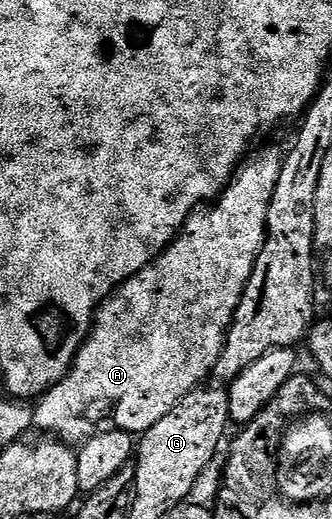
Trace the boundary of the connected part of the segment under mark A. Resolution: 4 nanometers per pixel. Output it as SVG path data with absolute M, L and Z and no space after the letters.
M257 149L238 166L230 184L213 203L195 209L178 236L99 305L86 342L74 357L74 366L64 379L37 398L33 406L35 430L43 429L46 432L43 434L57 435L67 443L84 443L100 432L98 424L112 416L118 405L117 428L141 435L156 427L168 411L199 388L206 376L213 374L256 259L266 242L268 207L272 203L272 191L276 191L276 181L280 179L283 150Z

